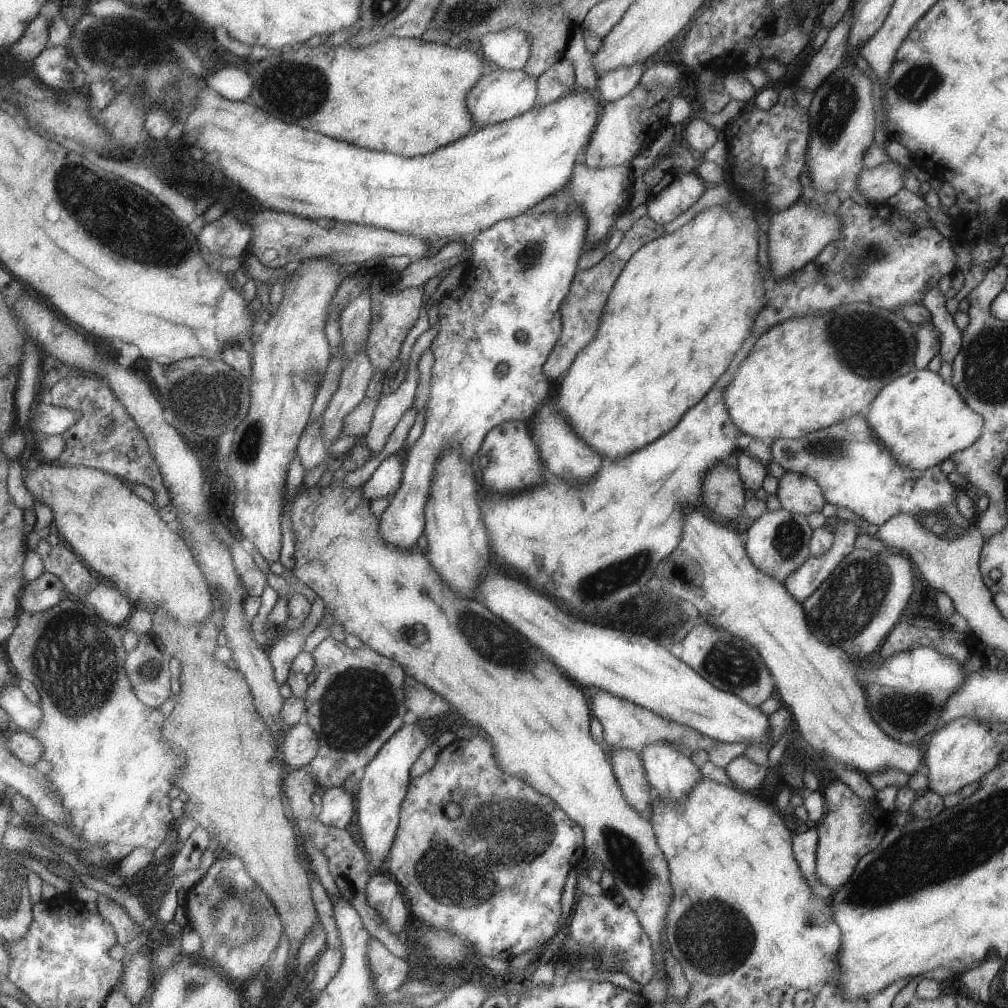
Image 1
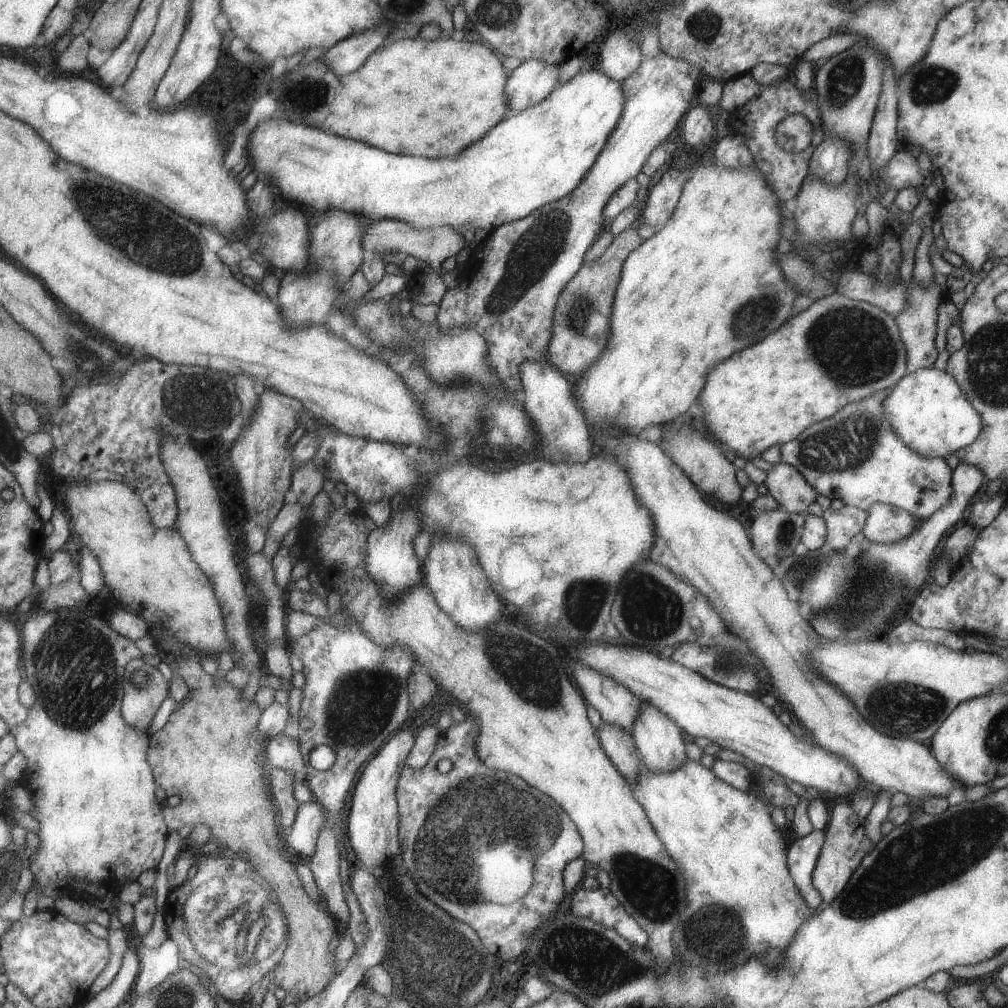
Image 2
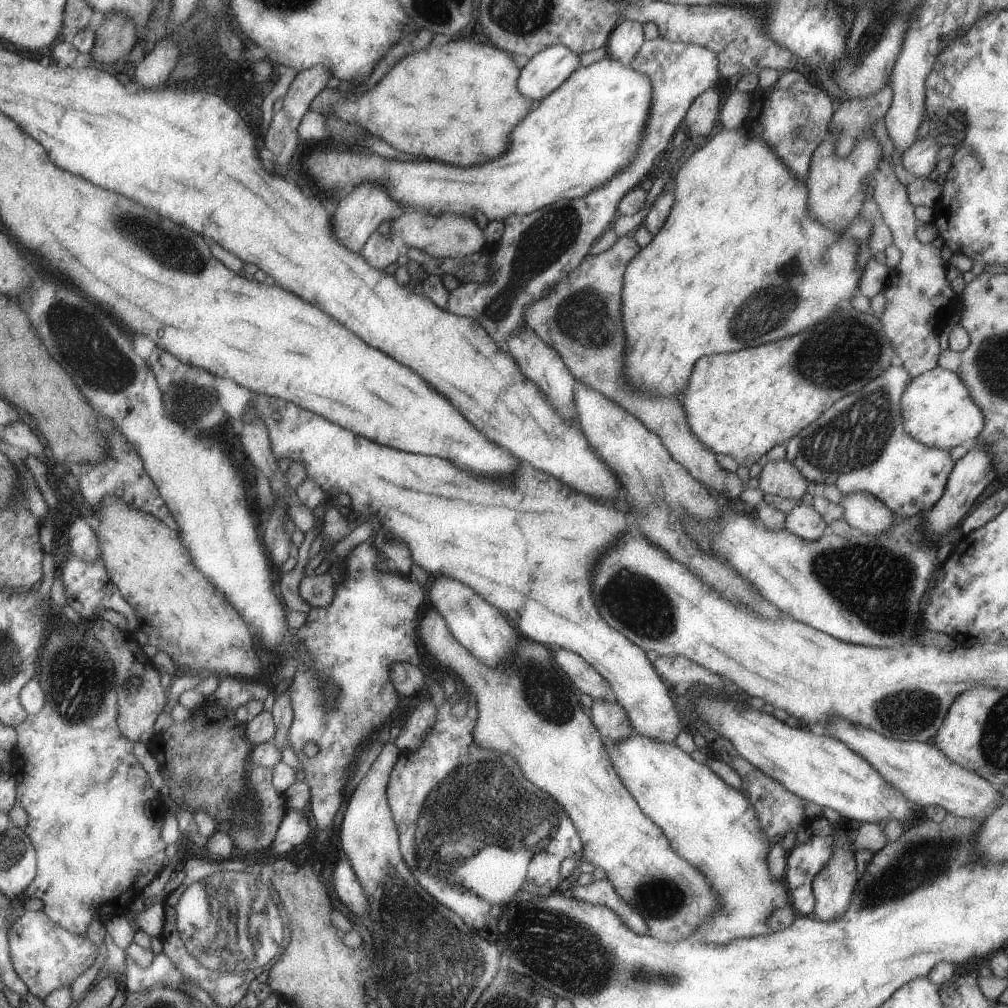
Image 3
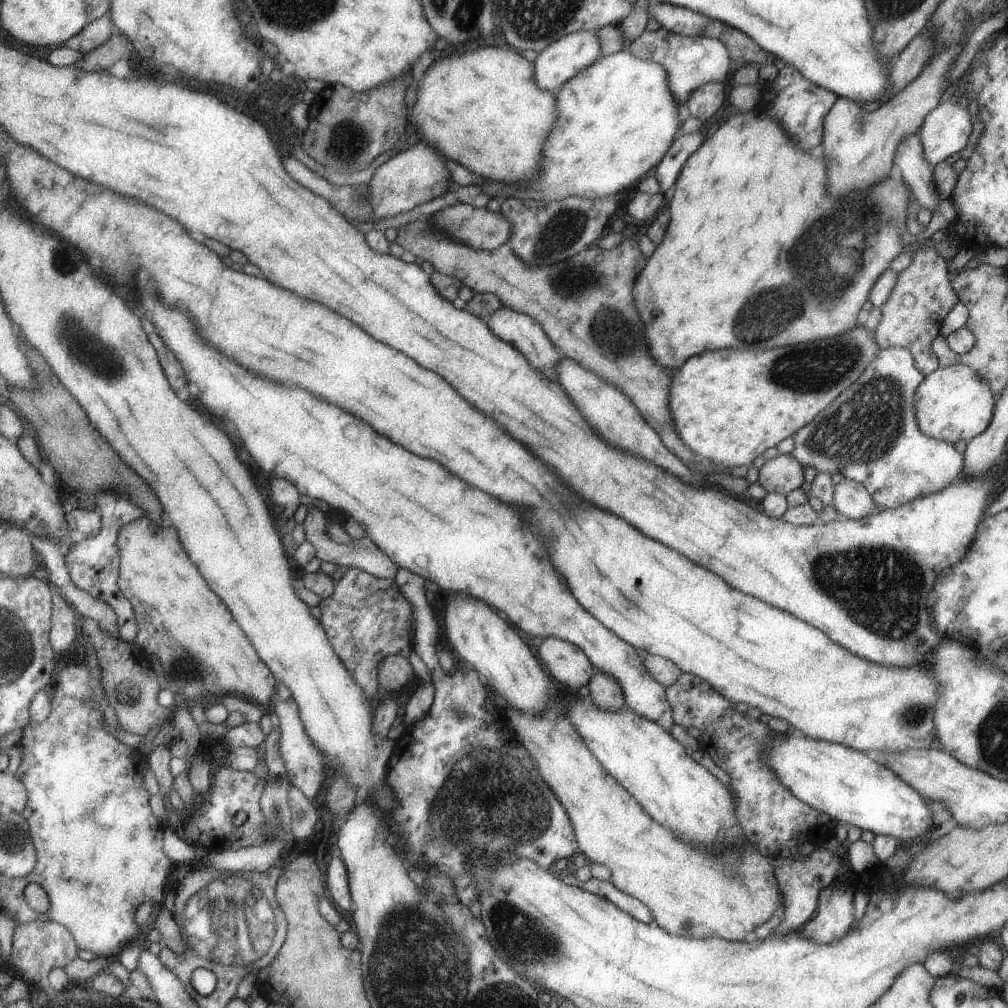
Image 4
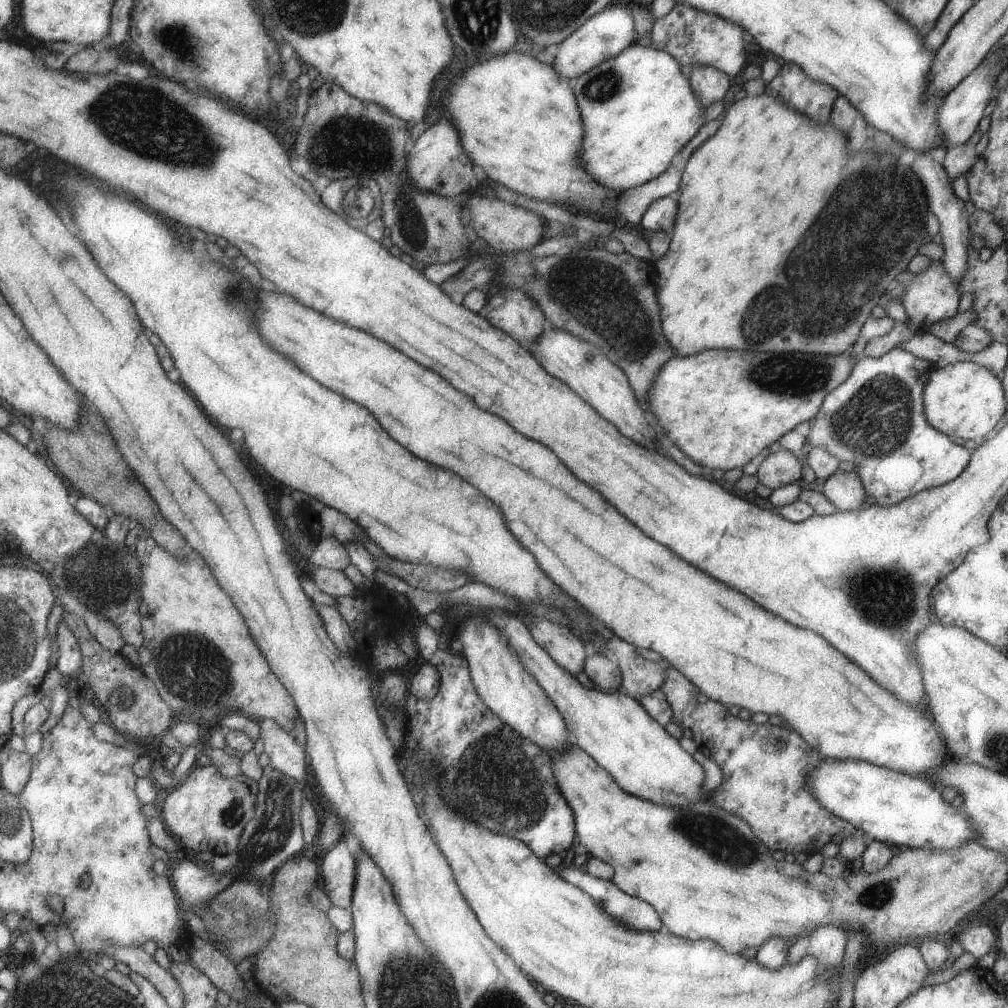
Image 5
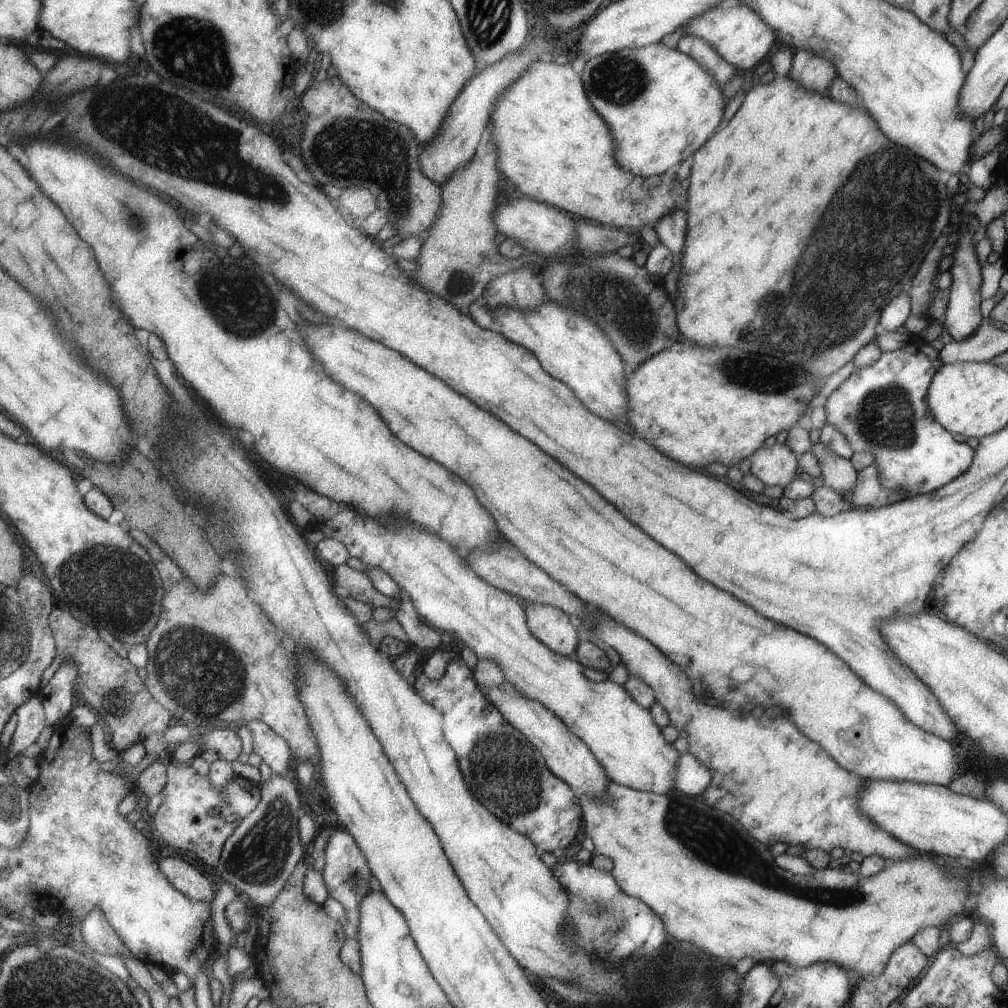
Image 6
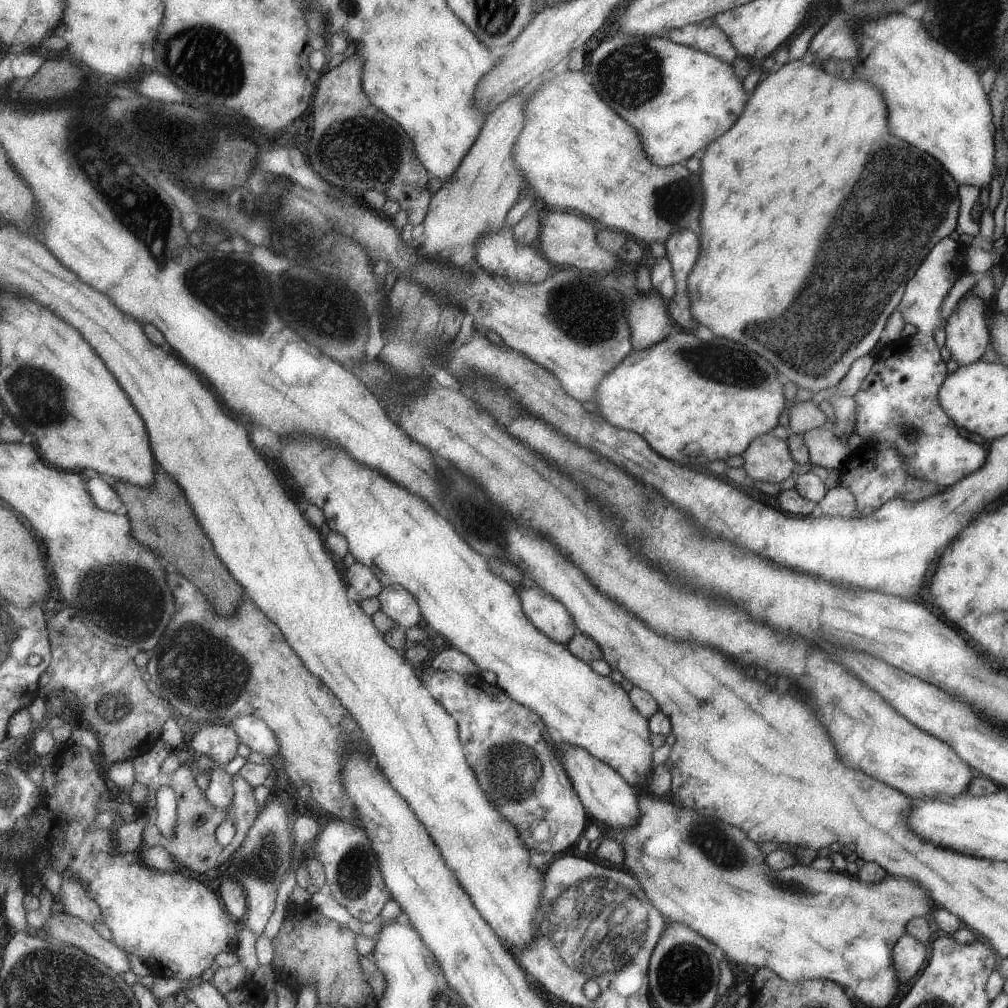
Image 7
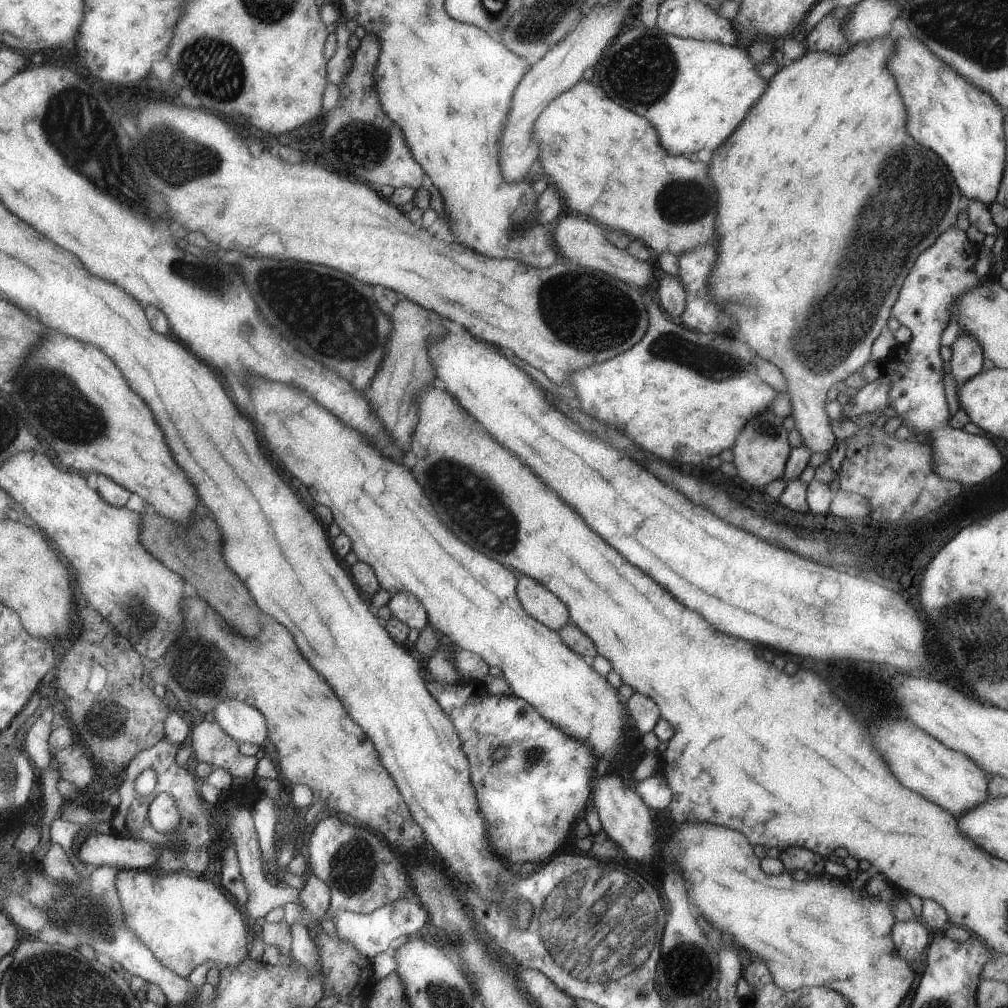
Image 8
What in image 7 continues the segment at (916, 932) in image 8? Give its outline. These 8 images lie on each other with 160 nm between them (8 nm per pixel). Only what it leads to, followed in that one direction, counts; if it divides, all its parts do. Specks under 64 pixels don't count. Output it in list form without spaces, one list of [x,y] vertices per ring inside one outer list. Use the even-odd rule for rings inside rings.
[[[906,932],[903,933],[892,946],[892,961],[897,982],[905,984],[907,980],[911,980],[917,974],[917,970],[923,966],[925,956],[927,952],[924,944]]]

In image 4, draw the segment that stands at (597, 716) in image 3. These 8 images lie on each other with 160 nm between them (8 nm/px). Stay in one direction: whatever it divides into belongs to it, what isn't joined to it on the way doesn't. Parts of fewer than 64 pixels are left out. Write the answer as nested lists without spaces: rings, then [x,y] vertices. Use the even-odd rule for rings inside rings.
[[[594,670],[586,685],[590,692],[588,698],[595,708],[615,712],[626,707],[622,690],[612,677]]]

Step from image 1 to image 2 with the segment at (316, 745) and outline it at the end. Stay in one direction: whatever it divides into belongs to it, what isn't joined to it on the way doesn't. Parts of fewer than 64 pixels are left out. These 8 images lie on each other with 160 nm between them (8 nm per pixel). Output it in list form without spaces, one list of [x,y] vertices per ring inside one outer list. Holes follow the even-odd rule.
[[[284,733],[275,737],[269,743],[267,756],[272,765],[295,772],[301,779],[307,780],[307,763],[298,737],[292,738]]]

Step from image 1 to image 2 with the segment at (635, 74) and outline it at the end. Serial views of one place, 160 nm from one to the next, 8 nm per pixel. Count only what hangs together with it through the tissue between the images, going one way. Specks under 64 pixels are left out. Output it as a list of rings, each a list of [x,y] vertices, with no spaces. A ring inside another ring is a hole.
[[[622,27],[610,29],[605,34],[604,48],[599,50],[596,66],[611,80],[620,83],[640,67],[643,56]]]

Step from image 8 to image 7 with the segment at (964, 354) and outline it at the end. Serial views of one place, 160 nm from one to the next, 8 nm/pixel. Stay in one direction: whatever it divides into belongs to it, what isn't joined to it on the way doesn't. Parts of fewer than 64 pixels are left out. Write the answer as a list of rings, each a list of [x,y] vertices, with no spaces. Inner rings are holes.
[[[967,291],[944,320],[944,344],[958,366],[981,358],[990,346],[990,334],[985,320],[983,299]]]

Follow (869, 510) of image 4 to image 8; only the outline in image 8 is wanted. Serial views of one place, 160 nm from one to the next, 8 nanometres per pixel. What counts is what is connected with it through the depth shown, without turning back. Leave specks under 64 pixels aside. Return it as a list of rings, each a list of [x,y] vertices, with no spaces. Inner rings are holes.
[[[881,36],[881,38],[877,38],[877,40],[863,40],[863,42],[850,45],[849,50],[847,50],[845,54],[841,54],[841,56],[833,56],[833,54],[829,54],[829,52],[805,52],[799,60],[791,62],[789,66],[781,67],[776,74],[767,81],[765,92],[761,94],[761,98],[757,100],[757,104],[753,104],[753,108],[749,108],[749,112],[745,114],[745,118],[743,118],[737,128],[733,130],[733,134],[731,134],[729,138],[725,138],[723,144],[721,144],[717,150],[713,150],[711,164],[709,164],[709,168],[707,168],[707,174],[709,174],[709,178],[711,178],[711,182],[713,182],[715,190],[717,190],[717,216],[715,216],[715,232],[717,232],[717,250],[715,250],[715,252],[717,252],[717,258],[715,264],[713,264],[713,272],[709,274],[711,278],[707,280],[709,296],[713,296],[713,302],[715,302],[721,310],[725,308],[725,312],[727,312],[727,314],[731,316],[731,320],[737,324],[737,336],[747,344],[750,351],[759,356],[759,358],[775,365],[781,372],[787,388],[786,394],[789,396],[788,398],[791,398],[790,415],[795,422],[794,428],[799,432],[803,440],[802,446],[805,446],[811,454],[815,452],[829,453],[836,440],[835,436],[833,436],[833,432],[831,432],[830,419],[827,417],[824,409],[827,391],[837,382],[844,382],[853,372],[860,371],[869,361],[869,358],[871,358],[870,349],[872,343],[881,333],[881,330],[887,325],[890,318],[890,309],[893,307],[895,300],[897,300],[899,288],[907,272],[911,270],[913,262],[915,262],[917,256],[919,256],[925,248],[929,248],[929,246],[937,240],[937,236],[940,236],[943,230],[947,230],[949,226],[955,224],[957,212],[959,212],[959,209],[962,207],[963,197],[960,195],[960,191],[955,185],[954,179],[946,165],[941,162],[931,150],[923,150],[923,146],[915,144],[913,138],[907,136],[907,132],[903,130],[903,128],[905,128],[905,118],[907,118],[907,116],[905,116],[905,106],[903,106],[901,96],[899,96],[899,92],[897,91],[897,84],[895,84],[893,76],[890,76],[889,70],[887,70],[887,60],[889,60],[889,56],[893,54],[893,41],[894,40],[889,38],[889,36]],[[905,148],[921,150],[923,154],[905,154]]]

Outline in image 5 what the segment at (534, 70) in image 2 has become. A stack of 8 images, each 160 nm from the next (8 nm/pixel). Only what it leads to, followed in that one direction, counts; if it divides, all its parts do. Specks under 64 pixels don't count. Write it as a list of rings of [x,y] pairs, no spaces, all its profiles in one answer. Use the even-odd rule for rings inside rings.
[[[609,5],[588,18],[577,30],[574,30],[561,44],[554,47],[554,59],[551,68],[561,79],[571,82],[575,77],[601,64],[604,60],[617,56],[626,46],[632,44],[635,25],[634,13],[629,7]]]

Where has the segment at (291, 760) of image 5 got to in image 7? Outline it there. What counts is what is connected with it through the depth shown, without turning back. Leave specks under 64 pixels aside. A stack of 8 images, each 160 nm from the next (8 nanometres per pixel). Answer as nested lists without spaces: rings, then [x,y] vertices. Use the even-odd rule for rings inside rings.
[[[250,715],[237,716],[230,721],[229,726],[237,732],[241,743],[254,752],[262,753],[268,758],[279,754],[281,744],[265,720]]]

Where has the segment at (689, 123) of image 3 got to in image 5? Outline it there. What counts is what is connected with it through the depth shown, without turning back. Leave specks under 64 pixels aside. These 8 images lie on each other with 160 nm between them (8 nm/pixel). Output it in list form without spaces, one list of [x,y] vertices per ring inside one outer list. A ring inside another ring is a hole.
[[[691,64],[686,71],[692,93],[704,109],[727,94],[731,78],[720,70]]]

